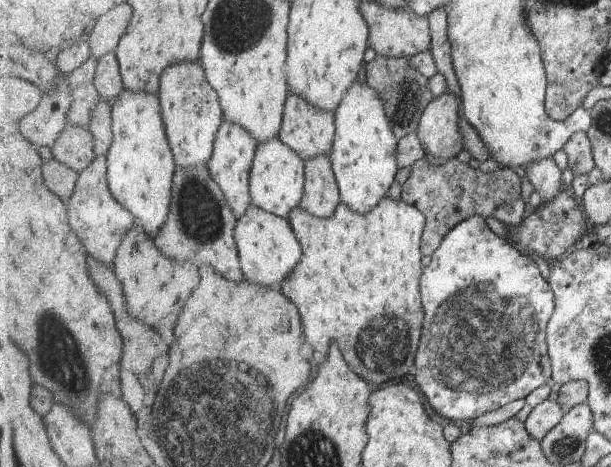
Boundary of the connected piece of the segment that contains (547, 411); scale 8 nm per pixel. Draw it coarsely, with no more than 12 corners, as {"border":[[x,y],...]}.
{"border":[[558,400],[535,406],[525,423],[541,441],[565,415]]}

